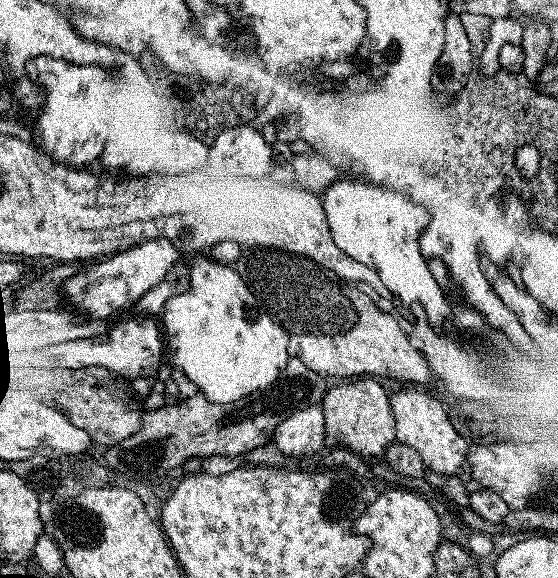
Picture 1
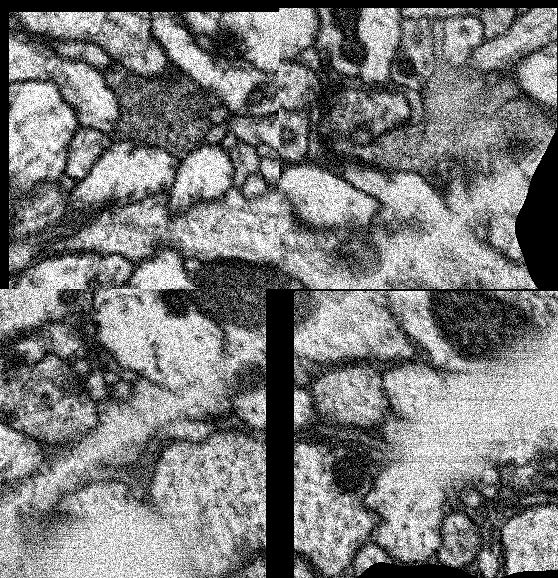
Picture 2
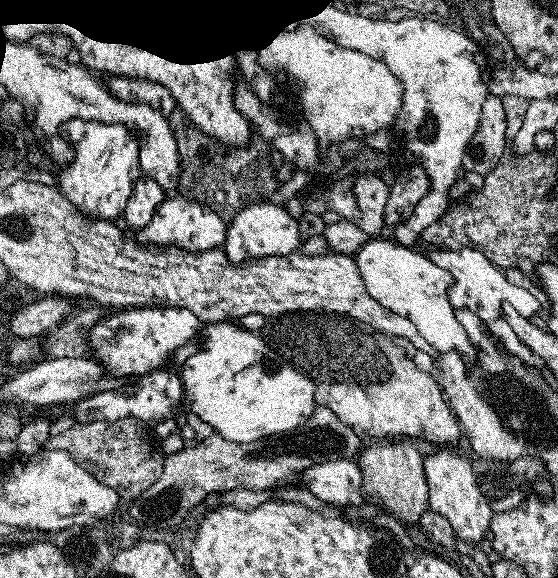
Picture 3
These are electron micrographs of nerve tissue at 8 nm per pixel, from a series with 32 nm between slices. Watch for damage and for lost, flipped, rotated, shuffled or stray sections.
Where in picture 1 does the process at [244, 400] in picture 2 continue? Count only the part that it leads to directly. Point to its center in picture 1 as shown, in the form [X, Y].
[305, 432]

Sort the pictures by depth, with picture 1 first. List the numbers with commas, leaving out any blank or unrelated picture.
1, 3, 2

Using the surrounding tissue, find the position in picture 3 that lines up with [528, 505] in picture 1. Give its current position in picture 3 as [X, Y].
[551, 576]

